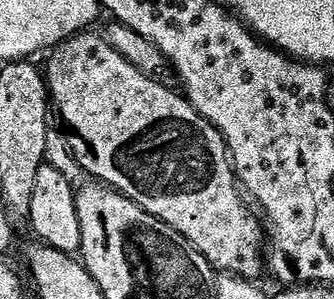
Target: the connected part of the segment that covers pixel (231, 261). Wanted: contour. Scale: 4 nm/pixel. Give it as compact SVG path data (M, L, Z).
M80 33L60 43L58 47L50 52L49 58L51 60L48 61L47 67L45 66L49 103L54 110L55 107L59 110L60 121L68 127L67 147L71 150L72 157L91 174L90 178L92 180L118 191L120 195L133 200L138 207L145 208L153 217L165 221L165 225L177 229L177 233L181 233L181 237L185 237L187 242L194 245L209 260L216 272L237 275L239 278L248 281L259 281L259 278L265 275L265 231L260 220L258 218L255 220L251 216L250 209L243 204L245 195L235 178L235 169L231 166L227 141L222 133L205 117L201 117L197 113L197 109L193 109L191 102L178 90L145 77L145 73L133 69L133 65L129 65L129 61L125 61L125 57L121 57L121 53L117 53L117 49L113 49L113 45L109 45L109 41L102 34L91 34Z

